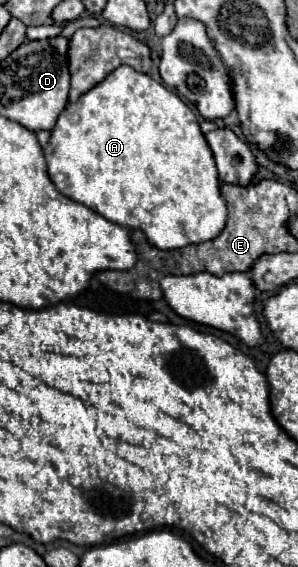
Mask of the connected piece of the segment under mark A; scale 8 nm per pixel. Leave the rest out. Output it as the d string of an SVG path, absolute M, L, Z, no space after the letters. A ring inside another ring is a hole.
M118 66L78 102L66 106L44 154L50 180L64 196L96 210L110 222L140 228L160 250L214 240L226 224L228 210L220 196L216 162L194 112L172 90L130 66Z

